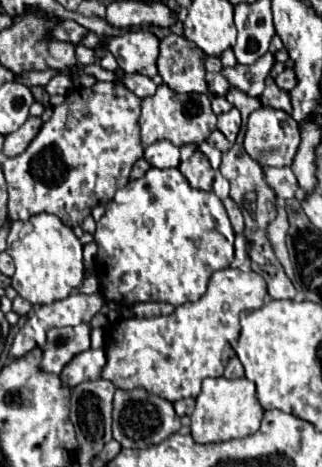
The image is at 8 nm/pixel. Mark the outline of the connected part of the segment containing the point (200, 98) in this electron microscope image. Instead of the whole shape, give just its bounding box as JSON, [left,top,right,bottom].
[141,85,215,147]

